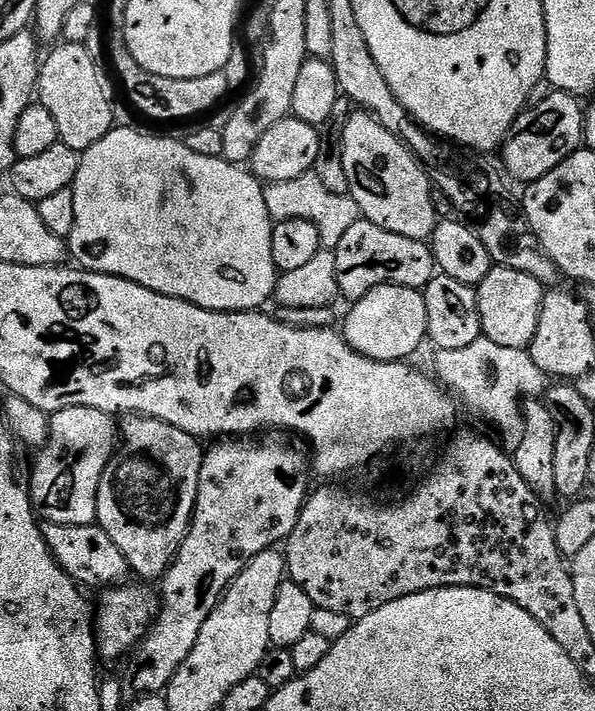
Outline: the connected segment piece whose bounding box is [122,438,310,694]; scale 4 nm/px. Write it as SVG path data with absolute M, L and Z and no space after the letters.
M224 438L211 449L205 451L204 461L202 462L202 474L198 478L198 498L196 505L192 511L192 521L188 527L186 538L182 542L182 546L178 550L178 554L172 559L172 565L164 573L159 581L158 587L160 592L158 596L158 611L154 617L154 623L148 630L148 635L140 641L138 647L131 653L130 659L127 661L128 669L122 676L122 683L125 693L128 694L160 694L167 689L168 684L174 678L174 674L178 674L178 666L182 666L182 662L186 662L186 658L190 658L190 650L194 650L194 646L198 642L198 633L202 631L202 625L205 624L206 618L210 618L210 614L218 606L221 596L228 590L228 585L238 578L238 574L242 574L242 570L248 565L258 554L275 549L277 546L283 545L287 541L288 535L294 530L294 526L298 526L298 518L302 514L304 504L310 495L310 487L308 488L308 472L310 476L310 460L307 455L304 456L292 444L287 444L284 440L264 440L268 438Z

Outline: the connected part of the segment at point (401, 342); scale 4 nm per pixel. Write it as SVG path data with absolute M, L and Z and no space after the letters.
M383 284L351 305L342 335L355 352L371 360L395 364L407 361L428 340L426 302L419 288Z

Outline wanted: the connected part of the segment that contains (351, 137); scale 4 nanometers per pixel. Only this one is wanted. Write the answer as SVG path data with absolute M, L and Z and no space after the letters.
M354 110L348 116L341 127L340 137L349 195L359 206L361 215L374 222L376 226L390 230L391 233L401 234L403 237L415 240L429 239L438 223L436 206L432 202L434 186L427 169L413 155L411 149L399 137L390 134L381 123L363 110Z

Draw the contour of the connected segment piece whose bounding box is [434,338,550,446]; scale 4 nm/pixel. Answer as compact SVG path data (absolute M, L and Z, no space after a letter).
M483 338L470 342L462 350L437 351L435 355L435 375L449 393L461 401L464 399L478 415L485 416L504 435L505 445L520 444L524 433L522 401L543 397L550 387L550 378L534 366L531 355L525 349L498 346L498 342Z

